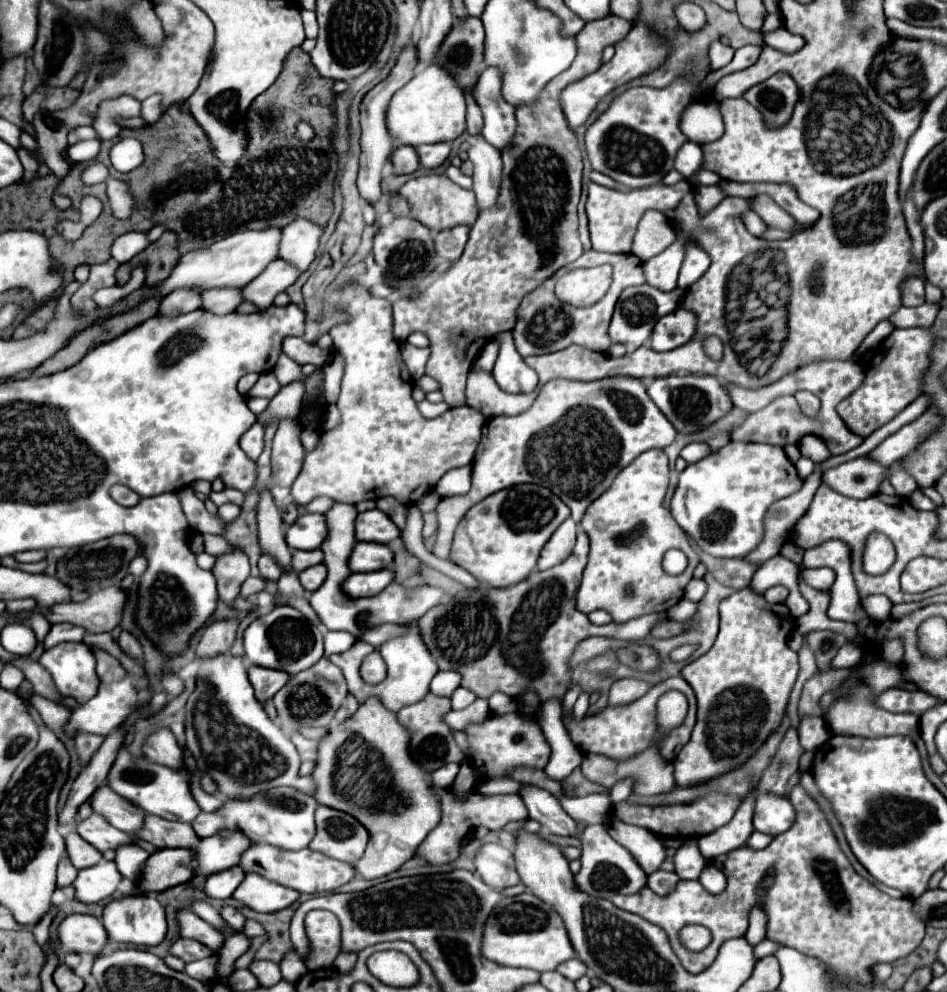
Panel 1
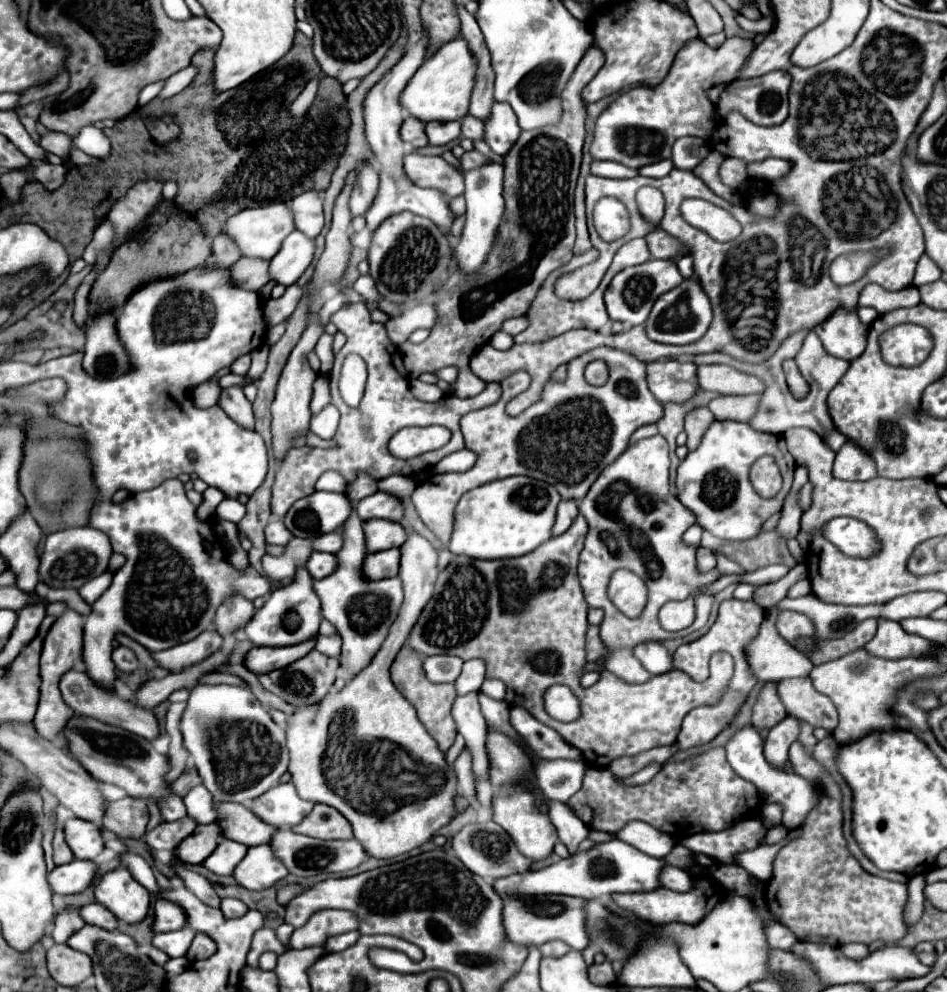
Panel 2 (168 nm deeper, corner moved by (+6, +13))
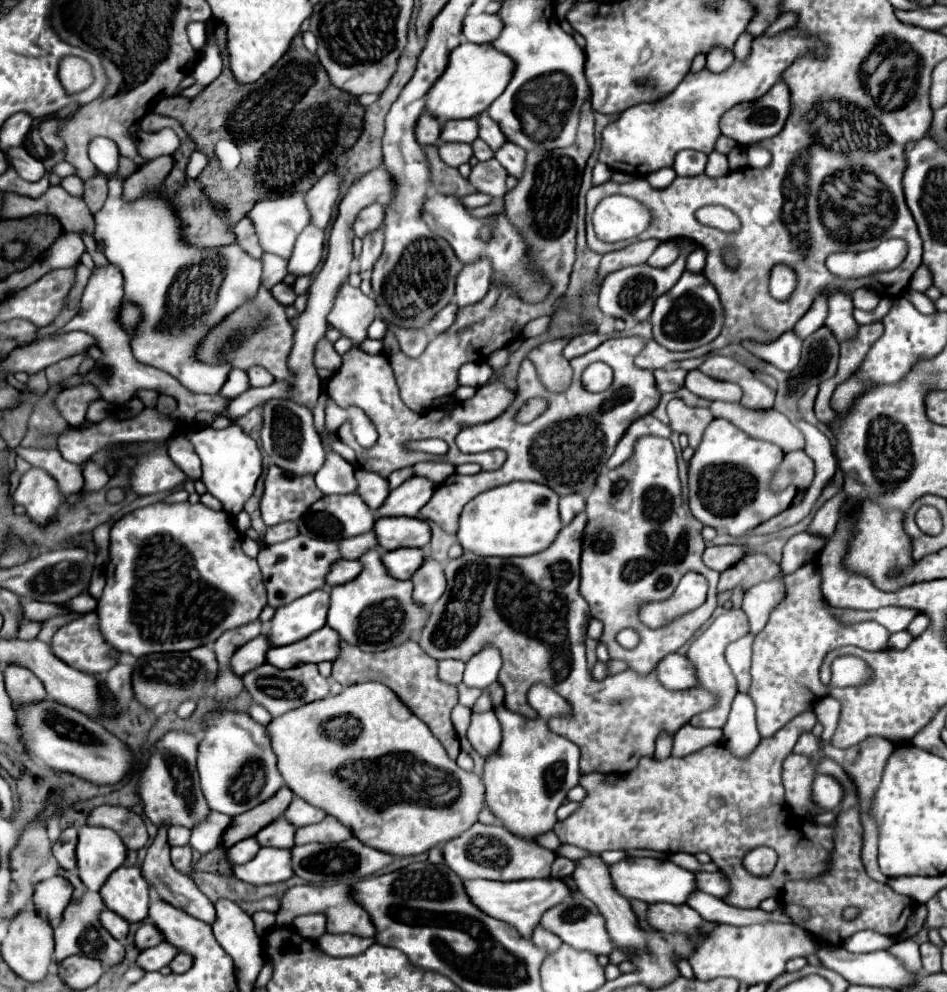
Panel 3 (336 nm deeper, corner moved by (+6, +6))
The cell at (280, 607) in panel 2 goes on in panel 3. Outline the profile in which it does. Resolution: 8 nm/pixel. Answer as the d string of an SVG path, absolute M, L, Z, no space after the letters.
M313 590L291 604L279 606L267 632L271 646L287 646L325 626L329 608L329 592Z

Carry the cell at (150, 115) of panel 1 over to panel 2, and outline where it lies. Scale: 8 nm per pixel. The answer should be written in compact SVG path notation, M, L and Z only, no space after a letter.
M189 65L189 67L185 67L185 69L181 69L179 73L171 75L171 77L167 79L167 85L165 85L165 89L161 91L159 97L165 99L165 97L173 97L173 95L177 95L179 91L183 91L185 87L189 87L189 85L193 83L193 79L197 77L197 73L199 73L199 69L193 67L193 65Z

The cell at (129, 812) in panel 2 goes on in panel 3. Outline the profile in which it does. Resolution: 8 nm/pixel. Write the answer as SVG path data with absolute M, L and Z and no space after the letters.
M99 806L89 814L91 826L109 828L119 834L129 850L141 850L147 844L147 828L139 814L121 806Z

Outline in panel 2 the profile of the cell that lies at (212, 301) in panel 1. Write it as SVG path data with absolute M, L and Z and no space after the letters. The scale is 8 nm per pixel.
M243 257L231 265L231 277L241 289L259 291L263 285L269 283L269 261L261 261L257 257Z

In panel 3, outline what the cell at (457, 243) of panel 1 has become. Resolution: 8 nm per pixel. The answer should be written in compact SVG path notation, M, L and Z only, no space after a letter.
M475 192L475 194L465 196L465 198L463 198L463 204L465 204L465 206L469 206L469 208L475 208L475 206L485 206L489 200L491 200L491 196Z

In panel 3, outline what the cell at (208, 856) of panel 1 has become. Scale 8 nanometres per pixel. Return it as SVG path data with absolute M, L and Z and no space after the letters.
M273 820L269 826L261 828L261 832L257 832L255 840L259 842L259 846L271 846L271 848L293 848L293 826L285 820Z

